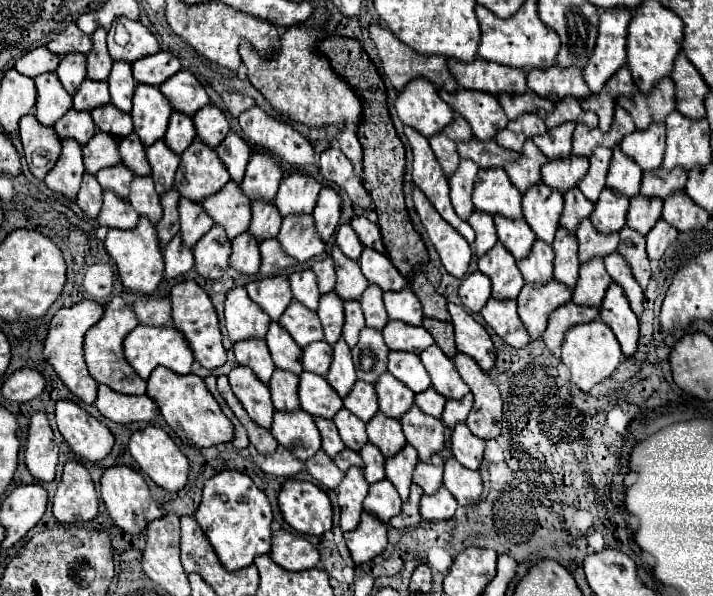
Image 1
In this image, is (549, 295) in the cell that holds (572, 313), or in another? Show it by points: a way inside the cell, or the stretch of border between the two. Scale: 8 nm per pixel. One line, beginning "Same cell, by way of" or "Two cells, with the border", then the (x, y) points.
Two cells, with the border (542, 337), (548, 325), (548, 316), (572, 299)

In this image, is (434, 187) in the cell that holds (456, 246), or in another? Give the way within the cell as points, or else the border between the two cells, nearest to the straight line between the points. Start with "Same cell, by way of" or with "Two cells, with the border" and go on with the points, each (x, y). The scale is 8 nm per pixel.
Two cells, with the border (416, 187), (424, 192), (428, 200), (438, 211), (438, 214), (472, 245)

